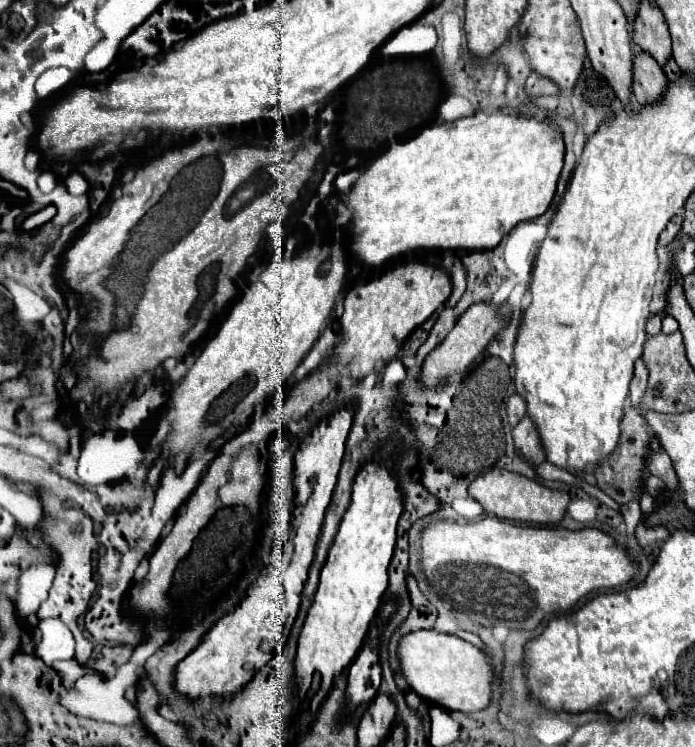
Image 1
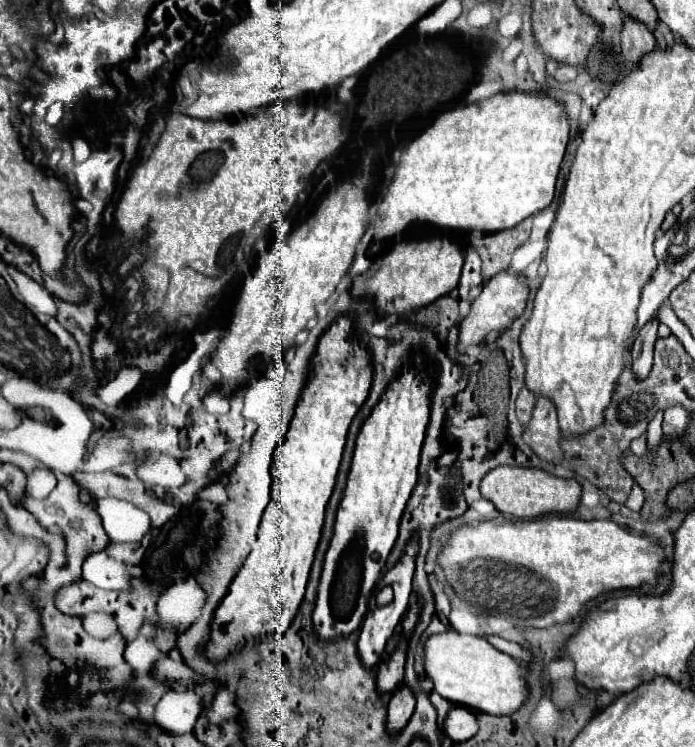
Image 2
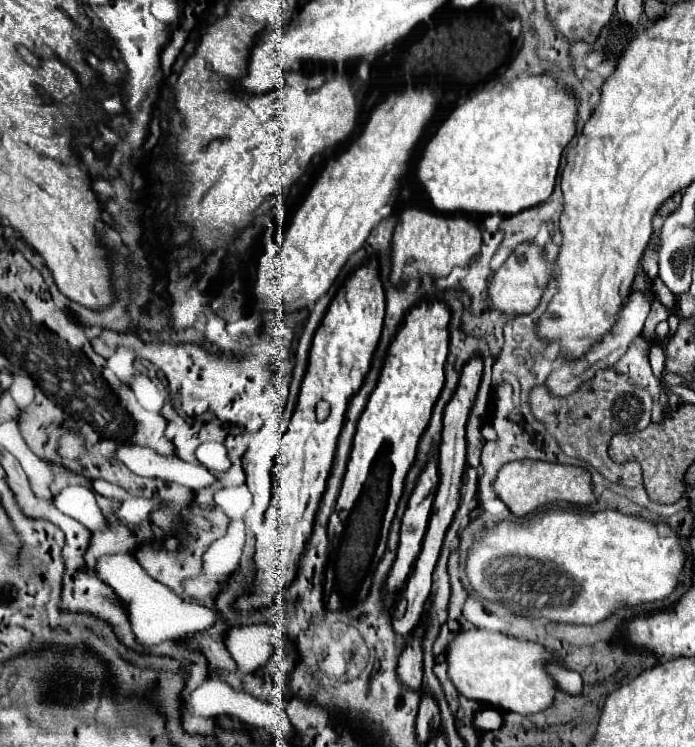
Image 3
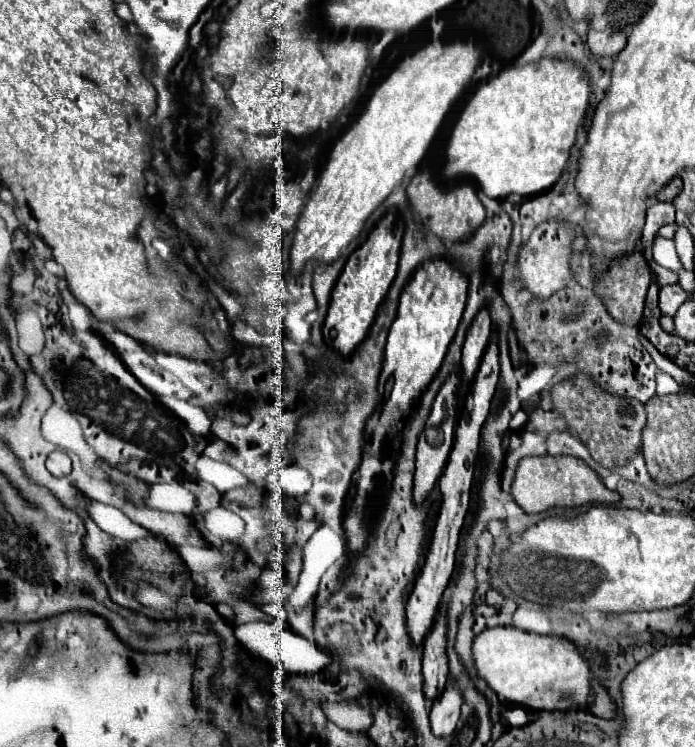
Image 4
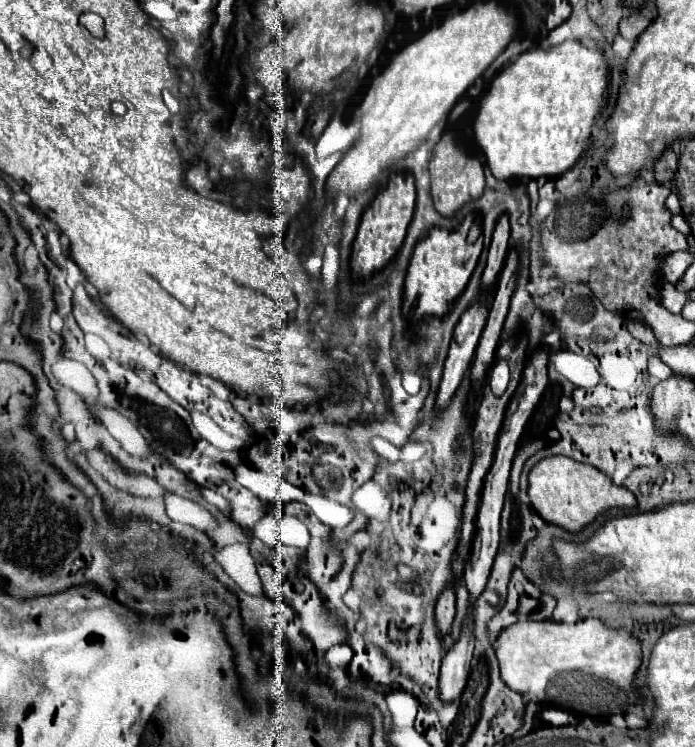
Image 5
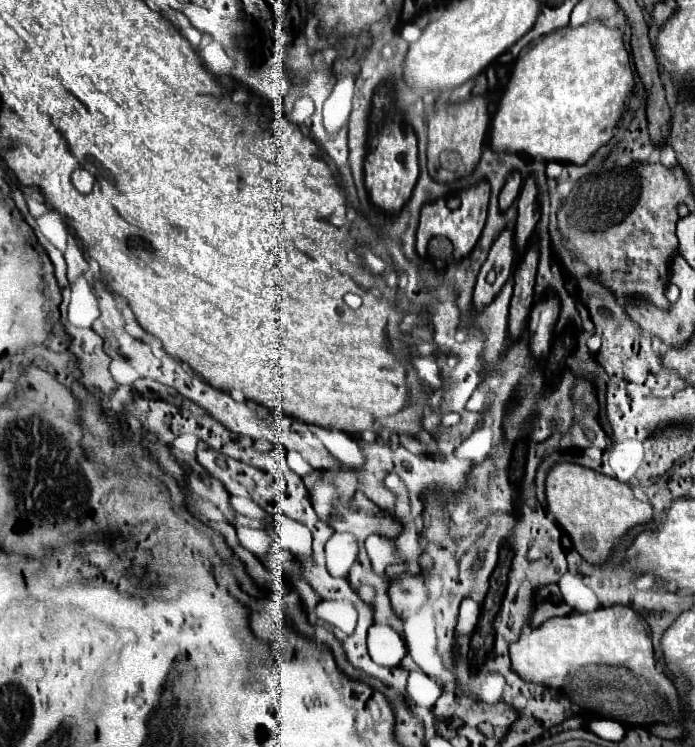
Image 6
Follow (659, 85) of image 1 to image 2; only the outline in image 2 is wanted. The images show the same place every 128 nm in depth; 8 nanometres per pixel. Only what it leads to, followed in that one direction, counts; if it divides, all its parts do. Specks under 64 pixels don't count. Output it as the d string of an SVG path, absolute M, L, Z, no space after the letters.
M622 14L622 56L630 68L640 62L640 58L646 52L652 52L656 48L654 34L648 30L646 24L640 24L640 20Z

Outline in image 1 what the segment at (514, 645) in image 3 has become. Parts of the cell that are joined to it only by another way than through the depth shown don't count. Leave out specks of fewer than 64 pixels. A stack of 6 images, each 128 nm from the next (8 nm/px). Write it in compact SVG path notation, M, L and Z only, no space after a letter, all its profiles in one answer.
M418 630L402 638L400 648L400 670L412 690L420 696L452 712L480 712L490 706L494 688L494 668L490 656L474 644L438 630Z

